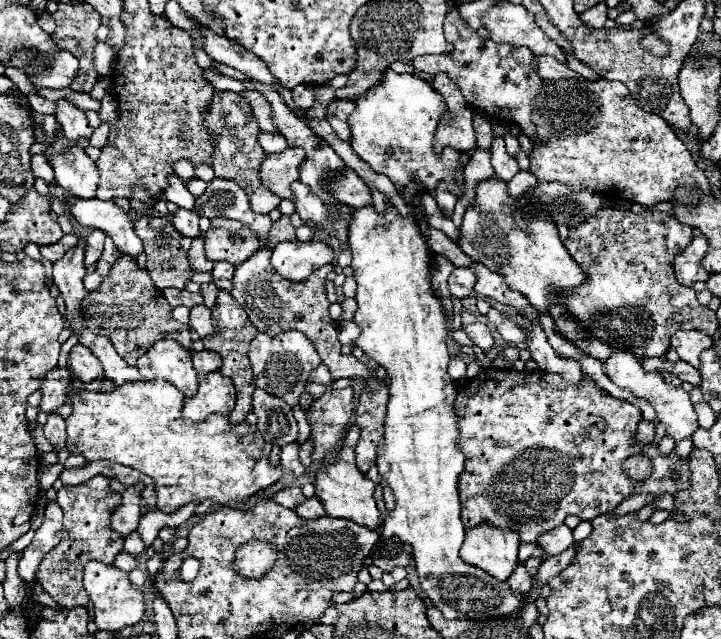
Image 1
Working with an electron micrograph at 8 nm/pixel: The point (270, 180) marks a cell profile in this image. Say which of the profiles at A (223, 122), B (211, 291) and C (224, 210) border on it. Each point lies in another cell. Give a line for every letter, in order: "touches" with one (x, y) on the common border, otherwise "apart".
A: touches (265, 183)
B: apart
C: apart

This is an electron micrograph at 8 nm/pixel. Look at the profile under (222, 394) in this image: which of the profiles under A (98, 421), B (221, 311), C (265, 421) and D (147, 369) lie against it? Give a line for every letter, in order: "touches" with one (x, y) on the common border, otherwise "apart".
A: touches (197, 421)
B: touches (234, 388)
C: apart
D: touches (195, 392)

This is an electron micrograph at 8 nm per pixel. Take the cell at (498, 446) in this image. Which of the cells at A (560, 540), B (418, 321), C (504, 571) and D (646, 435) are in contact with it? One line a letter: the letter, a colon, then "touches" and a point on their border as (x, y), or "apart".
A: touches (549, 531)
B: touches (463, 455)
C: touches (498, 527)
D: touches (633, 436)

